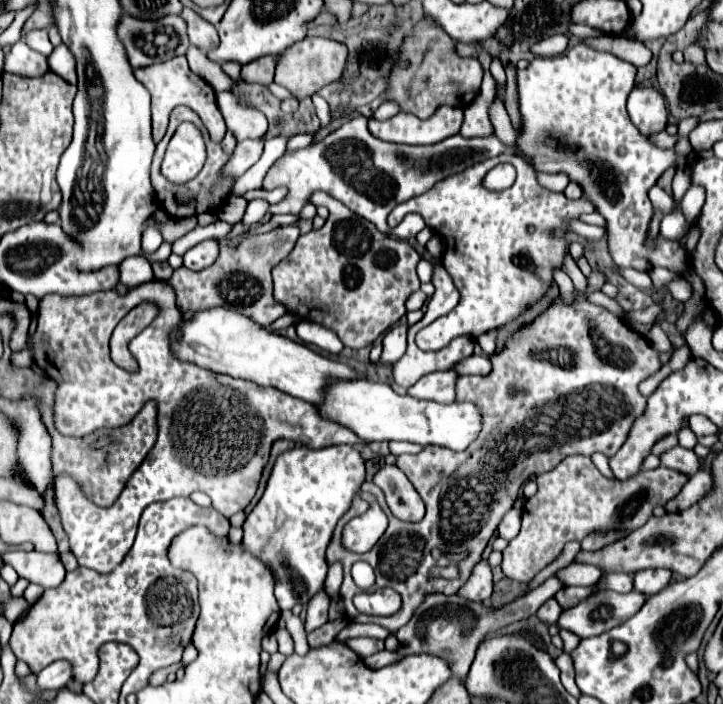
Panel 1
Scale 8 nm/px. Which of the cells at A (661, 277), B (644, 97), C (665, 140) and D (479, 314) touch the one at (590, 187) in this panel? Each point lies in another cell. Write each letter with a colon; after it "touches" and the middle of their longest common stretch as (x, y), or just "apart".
A: touches (665, 267)
B: touches (629, 115)
C: touches (658, 146)
D: touches (590, 202)

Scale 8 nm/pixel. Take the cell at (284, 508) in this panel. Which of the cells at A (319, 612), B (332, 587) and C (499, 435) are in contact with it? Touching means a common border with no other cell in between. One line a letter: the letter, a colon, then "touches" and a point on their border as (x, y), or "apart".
A: touches (313, 596)
B: touches (326, 577)
C: touches (334, 530)

